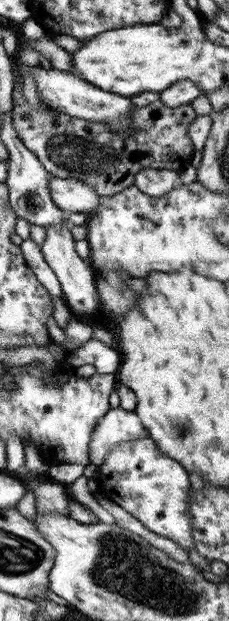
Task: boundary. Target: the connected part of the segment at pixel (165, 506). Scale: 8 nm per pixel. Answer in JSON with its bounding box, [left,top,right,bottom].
[91,437,195,552]

